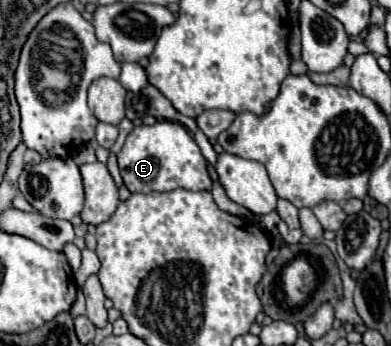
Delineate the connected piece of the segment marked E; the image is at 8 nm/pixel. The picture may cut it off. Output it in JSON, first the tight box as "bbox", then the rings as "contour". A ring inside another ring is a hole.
{"bbox":[117,121,213,193],"contour":[[[157,121],[155,125],[135,127],[129,133],[121,153],[117,155],[117,163],[125,187],[131,193],[165,193],[179,187],[187,191],[211,191],[213,187],[201,149],[187,133],[187,129],[179,123]]]}

